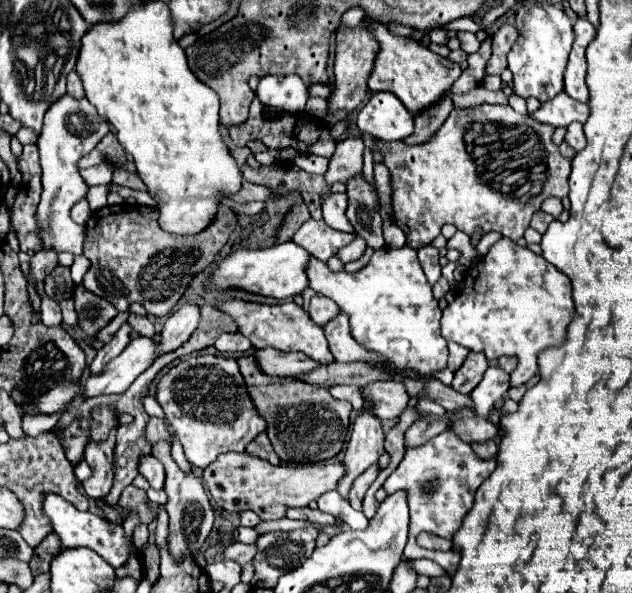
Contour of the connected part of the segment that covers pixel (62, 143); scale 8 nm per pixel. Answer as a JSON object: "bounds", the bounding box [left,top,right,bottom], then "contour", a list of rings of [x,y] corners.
{"bounds":[37,93,109,255],"contour":[[[65,93],[47,109],[43,119],[43,131],[37,141],[41,167],[43,167],[43,193],[41,193],[39,213],[37,213],[41,221],[43,249],[53,249],[57,253],[69,252],[73,255],[83,253],[85,227],[77,225],[69,217],[71,207],[87,193],[87,185],[79,175],[77,161],[89,151],[93,151],[97,147],[97,141],[101,141],[107,133],[109,133],[107,121],[103,121],[97,115],[97,109],[89,105],[87,97],[75,99]]]}

